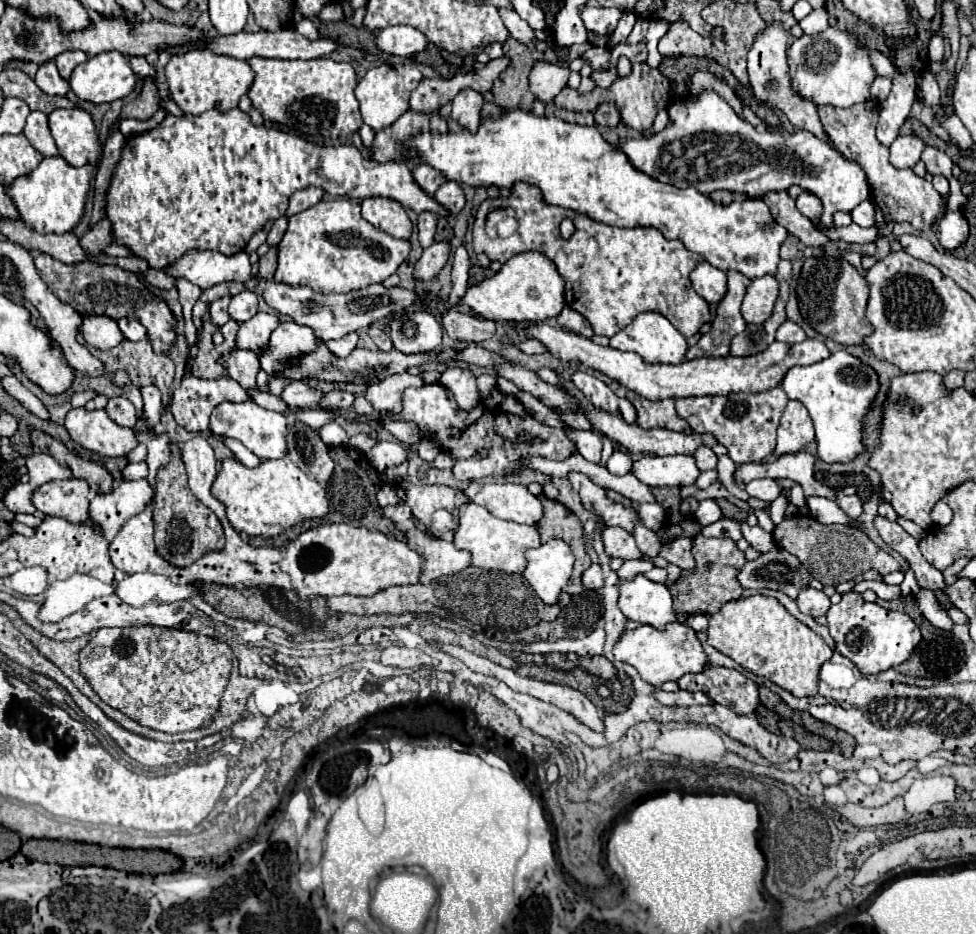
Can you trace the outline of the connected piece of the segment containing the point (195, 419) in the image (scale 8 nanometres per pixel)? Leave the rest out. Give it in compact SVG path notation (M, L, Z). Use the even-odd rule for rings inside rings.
M186 374L180 388L172 396L172 414L174 414L176 424L186 428L188 432L204 432L204 430L208 430L210 412L218 404L222 404L222 402L246 402L246 400L250 400L246 390L228 376L216 378L216 380L202 380L202 378L196 378L192 374Z

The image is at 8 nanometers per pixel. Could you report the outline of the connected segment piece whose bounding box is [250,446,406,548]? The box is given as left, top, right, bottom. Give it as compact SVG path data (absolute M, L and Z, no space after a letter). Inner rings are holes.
M330 448L330 458L334 460L336 468L334 468L334 476L330 478L330 484L328 484L328 500L330 500L330 516L326 518L316 518L316 520L306 520L300 528L292 528L288 532L284 532L282 536L274 538L274 540L264 540L264 538L250 538L250 544L254 546L274 546L274 548L280 548L284 546L288 540L292 540L292 536L308 530L308 528L316 528L316 526L322 526L322 524L334 524L334 522L344 522L344 524L350 524L350 526L362 526L362 528L368 528L372 532L382 532L382 534L390 534L392 538L396 540L402 540L406 542L406 536L404 532L400 532L396 528L396 524L392 520L388 520L382 512L382 508L378 508L378 500L376 500L376 494L378 494L378 486L382 486L382 482L378 484L378 472L376 468L366 460L364 462L364 456L358 454L356 450L352 448ZM362 480L364 480L364 490L362 490Z

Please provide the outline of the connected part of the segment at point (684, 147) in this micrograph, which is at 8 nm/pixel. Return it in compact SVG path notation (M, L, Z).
M702 92L696 102L674 102L670 106L670 118L670 128L648 138L622 138L620 146L638 170L656 180L680 188L694 186L700 192L746 192L750 198L798 184L822 200L824 210L820 222L814 224L820 231L834 227L834 212L852 210L868 198L866 174L858 164L846 160L840 152L806 130L798 130L796 134L758 134L754 126L740 118L716 92Z

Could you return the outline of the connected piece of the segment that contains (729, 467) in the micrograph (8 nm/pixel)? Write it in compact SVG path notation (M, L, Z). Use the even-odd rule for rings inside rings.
M720 456L720 458L718 458L718 468L716 468L716 470L718 470L720 482L726 486L726 490L728 490L732 496L736 496L736 498L740 498L740 500L748 500L750 496L746 494L746 490L740 490L738 484L734 484L734 478L732 478L734 468L736 468L736 464L734 464L728 456Z

